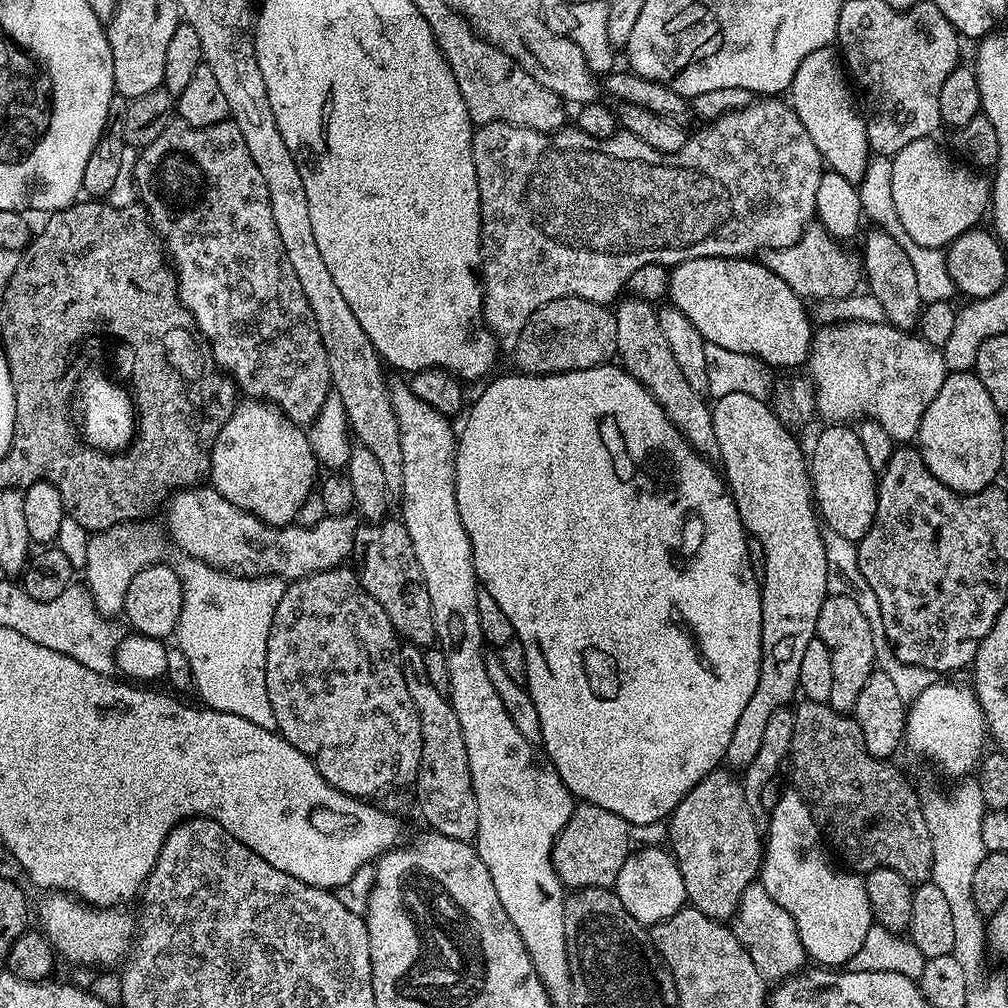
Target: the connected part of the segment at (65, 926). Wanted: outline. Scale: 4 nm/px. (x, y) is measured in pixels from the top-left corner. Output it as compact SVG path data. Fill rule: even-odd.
M52 892L40 904L39 931L52 944L52 950L61 961L89 964L92 968L112 968L121 963L134 947L138 924L123 907L93 908L71 894Z

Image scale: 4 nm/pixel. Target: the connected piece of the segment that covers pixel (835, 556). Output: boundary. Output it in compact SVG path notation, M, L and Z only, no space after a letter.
M825 527L822 532L824 545L826 546L826 562L828 563L828 571L833 577L836 576L840 580L848 583L847 591L854 598L854 602L858 602L858 607L862 609L862 614L866 614L866 618L870 622L870 630L874 634L874 650L876 651L877 665L886 674L890 674L890 678L894 682L894 687L898 690L898 695L906 702L915 700L918 694L922 694L922 690L926 690L934 682L934 673L925 668L918 668L904 664L901 660L897 660L892 647L888 644L888 639L884 636L884 627L882 626L882 614L878 610L878 598L874 598L874 590L868 588L868 583L858 570L858 560L856 558L856 544L851 540L842 538L842 534L834 534L834 530Z

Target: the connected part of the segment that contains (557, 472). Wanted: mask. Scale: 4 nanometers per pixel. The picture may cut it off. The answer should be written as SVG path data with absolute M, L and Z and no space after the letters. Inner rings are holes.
M615 363L600 364L597 368L574 370L573 372L550 372L546 376L531 374L515 374L516 376L500 376L497 380L489 379L483 385L480 397L467 409L468 417L464 420L464 429L459 429L456 446L456 497L458 498L458 514L462 518L462 526L470 538L472 565L476 571L479 587L485 588L492 595L494 602L510 618L510 626L516 631L515 639L520 641L526 654L526 687L534 702L534 710L538 710L540 723L540 739L542 751L548 755L548 761L558 770L562 782L572 792L577 801L594 806L602 806L602 810L610 810L618 814L630 826L636 824L656 824L660 819L671 817L672 812L706 778L706 774L715 772L725 763L730 746L730 737L734 734L734 726L738 726L738 718L742 714L746 702L754 698L754 690L758 686L760 659L762 658L762 602L760 601L761 581L754 578L754 570L750 570L750 558L746 554L746 542L749 535L744 531L744 523L732 500L732 494L721 473L716 472L711 463L699 456L690 447L686 437L672 425L670 418L664 413L664 407L634 379L629 372Z

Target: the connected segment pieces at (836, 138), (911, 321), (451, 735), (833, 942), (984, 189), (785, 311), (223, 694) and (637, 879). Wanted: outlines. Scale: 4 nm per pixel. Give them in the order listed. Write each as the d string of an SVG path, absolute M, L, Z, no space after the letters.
M831 47L819 48L802 58L802 66L798 66L794 74L790 107L798 114L802 126L806 126L806 134L810 134L825 165L852 184L859 185L868 169L870 149L864 116L857 101L856 104L852 101L851 91L853 89L841 57Z
M873 227L872 232L865 231L864 256L862 255L862 272L866 277L867 291L878 302L882 302L884 319L895 328L901 328L904 332L912 332L920 323L920 309L925 302L918 298L918 281L914 274L914 266L910 266L910 258L906 258L906 250L890 238L878 227Z
M401 643L400 661L402 674L406 678L406 690L410 690L410 698L414 698L414 710L418 710L418 722L422 726L422 758L414 781L416 804L431 831L446 838L475 841L478 830L478 802L474 798L470 762L458 714L454 714L451 700L438 694L438 689L426 675L424 648L421 645Z
M788 786L783 789L778 804L771 810L767 820L766 839L763 841L764 858L760 862L758 882L766 886L766 893L770 894L774 902L778 902L782 910L786 910L790 918L794 920L809 961L817 960L820 963L817 965L820 966L847 965L849 960L854 958L854 954L862 948L866 932L874 923L870 910L870 898L866 898L864 876L851 870L839 872L828 861L829 849L826 847L821 825L816 823L812 812L808 809L808 803L804 801L802 794L796 791L795 787Z
M929 138L910 142L910 146L902 146L902 150L891 157L890 190L906 234L910 234L918 246L944 250L954 238L977 227L983 216L985 219L990 208L990 184L980 177L983 175L979 171L957 162L934 141Z
M707 256L706 258L694 258L677 264L668 274L667 299L675 308L682 310L682 314L686 314L686 318L690 318L690 322L694 322L694 326L700 331L705 342L714 346L722 346L722 350L734 350L738 354L757 357L763 360L765 365L772 370L775 370L775 368L796 368L799 364L801 367L808 359L808 351L812 348L814 324L808 321L808 312L804 309L806 307L805 301L798 294L794 294L794 290L790 290L790 286L786 286L786 282L782 282L782 278L778 278L778 274L771 272L759 259Z
M191 558L181 561L175 569L182 582L184 601L175 635L180 636L178 647L190 662L192 688L200 695L199 703L226 714L238 714L238 718L246 718L254 726L275 729L270 694L266 694L266 650L285 581L238 576Z
M640 848L629 851L626 862L622 862L622 870L618 870L618 878L614 885L616 897L630 910L630 914L638 923L651 926L673 916L685 907L688 895L686 882L682 882L680 867L671 851L660 848Z

